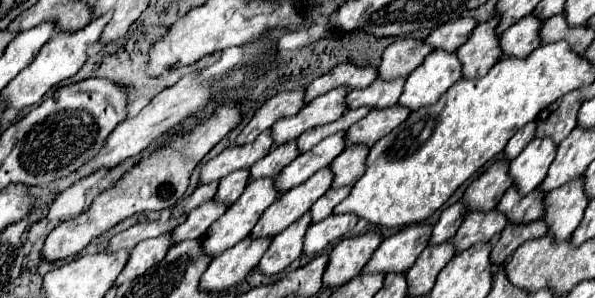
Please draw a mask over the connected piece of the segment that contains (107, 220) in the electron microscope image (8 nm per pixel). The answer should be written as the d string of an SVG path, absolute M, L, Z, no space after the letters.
M221 106L215 110L211 120L197 126L193 132L185 132L181 136L173 136L171 142L159 150L153 152L149 158L143 158L137 166L133 166L113 188L105 190L95 198L91 208L73 218L61 222L45 240L41 260L43 262L57 262L63 258L71 258L75 254L81 254L87 244L97 238L99 234L107 232L111 226L119 224L121 220L137 214L137 212L149 212L149 210L165 210L173 208L175 202L185 194L189 186L189 176L193 168L201 162L201 158L229 132L233 130L241 120L241 112L233 106Z

